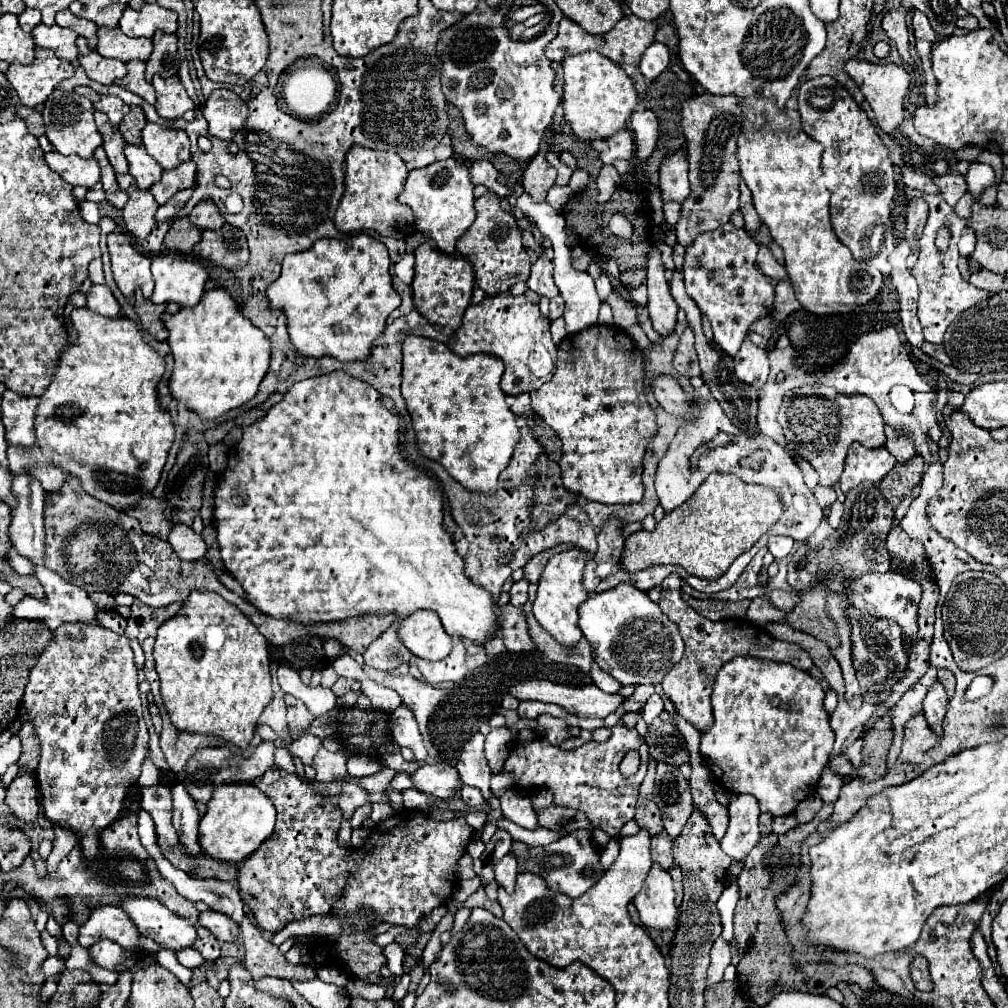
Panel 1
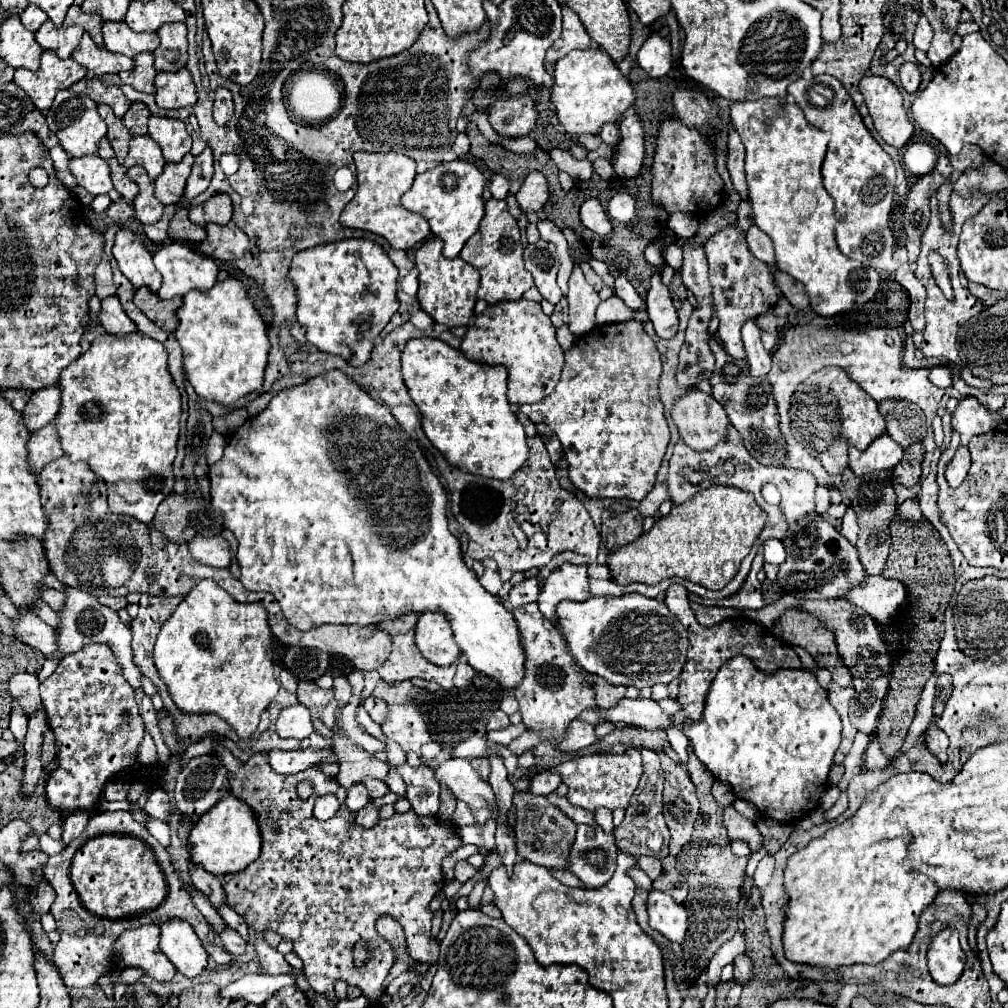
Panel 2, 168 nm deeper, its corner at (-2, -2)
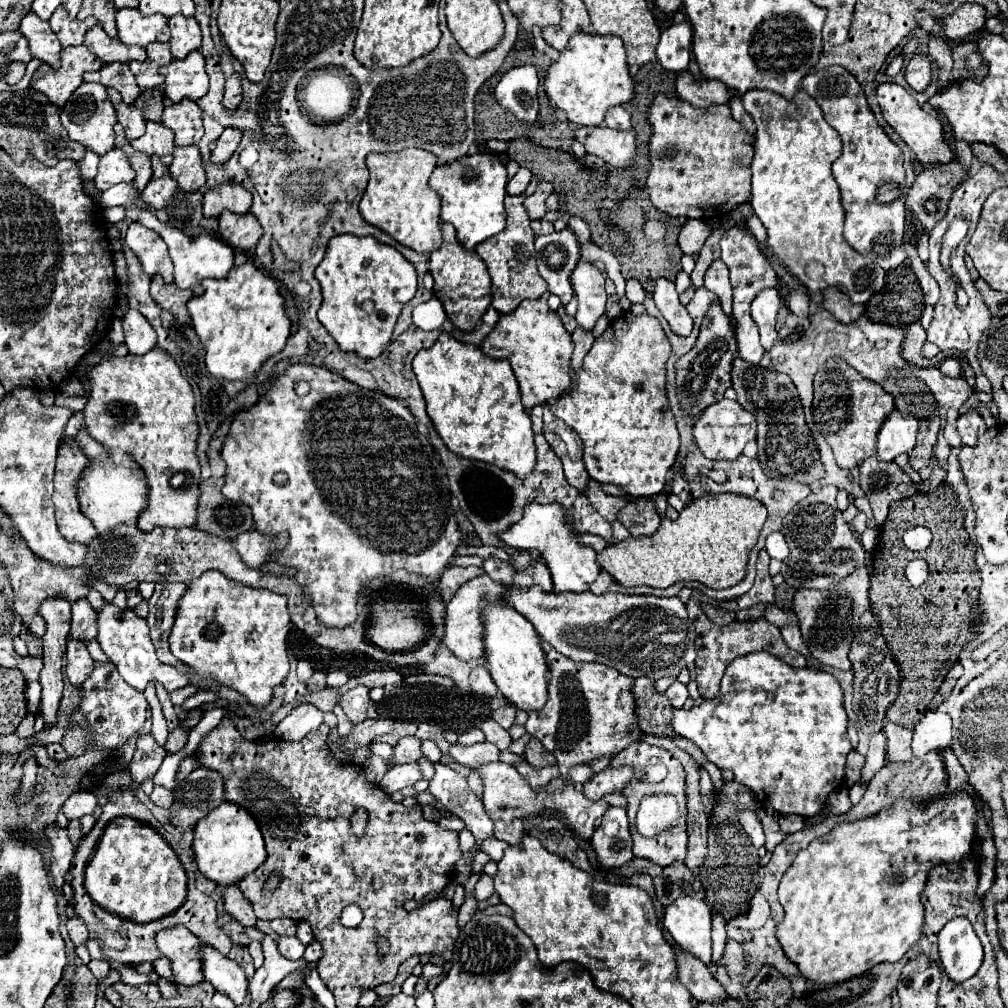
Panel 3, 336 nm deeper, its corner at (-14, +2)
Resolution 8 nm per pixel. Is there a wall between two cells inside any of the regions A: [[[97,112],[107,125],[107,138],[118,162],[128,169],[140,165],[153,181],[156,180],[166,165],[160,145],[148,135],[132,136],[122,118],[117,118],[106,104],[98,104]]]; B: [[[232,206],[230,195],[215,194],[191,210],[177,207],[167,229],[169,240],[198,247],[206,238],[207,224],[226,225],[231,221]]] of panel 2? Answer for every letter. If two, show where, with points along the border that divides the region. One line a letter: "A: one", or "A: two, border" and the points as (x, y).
A: two, border (133, 136), (128, 142), (128, 150), (123, 162)
B: two, border (189, 210), (187, 216), (194, 223), (205, 227)

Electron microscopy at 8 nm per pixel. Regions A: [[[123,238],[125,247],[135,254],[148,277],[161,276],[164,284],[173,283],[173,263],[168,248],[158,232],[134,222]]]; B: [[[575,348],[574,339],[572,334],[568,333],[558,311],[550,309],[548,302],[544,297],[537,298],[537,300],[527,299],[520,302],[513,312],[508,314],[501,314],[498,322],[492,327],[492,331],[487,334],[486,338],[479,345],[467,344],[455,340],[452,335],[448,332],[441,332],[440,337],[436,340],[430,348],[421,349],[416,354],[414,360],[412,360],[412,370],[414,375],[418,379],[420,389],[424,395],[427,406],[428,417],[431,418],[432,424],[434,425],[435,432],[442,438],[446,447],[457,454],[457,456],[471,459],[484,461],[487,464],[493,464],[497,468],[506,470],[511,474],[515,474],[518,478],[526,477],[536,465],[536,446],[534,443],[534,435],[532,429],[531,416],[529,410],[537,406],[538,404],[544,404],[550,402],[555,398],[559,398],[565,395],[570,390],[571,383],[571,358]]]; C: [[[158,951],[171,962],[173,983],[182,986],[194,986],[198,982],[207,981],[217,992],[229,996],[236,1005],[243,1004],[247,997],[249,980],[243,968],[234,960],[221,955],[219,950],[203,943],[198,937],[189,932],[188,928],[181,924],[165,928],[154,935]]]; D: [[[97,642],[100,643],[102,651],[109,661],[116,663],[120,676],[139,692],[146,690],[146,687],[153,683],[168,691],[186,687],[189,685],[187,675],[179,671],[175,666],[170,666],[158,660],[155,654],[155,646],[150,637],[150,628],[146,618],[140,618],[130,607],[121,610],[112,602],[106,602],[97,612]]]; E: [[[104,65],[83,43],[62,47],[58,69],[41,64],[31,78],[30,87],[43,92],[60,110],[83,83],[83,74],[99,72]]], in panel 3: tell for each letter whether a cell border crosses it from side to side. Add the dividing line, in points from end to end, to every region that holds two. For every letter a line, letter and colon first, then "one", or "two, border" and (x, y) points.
A: one
B: two, border (479, 345), (490, 357), (505, 359), (510, 364), (520, 392), (520, 401), (528, 411)
C: two, border (201, 941), (196, 948), (196, 955), (205, 980)
D: one
E: one

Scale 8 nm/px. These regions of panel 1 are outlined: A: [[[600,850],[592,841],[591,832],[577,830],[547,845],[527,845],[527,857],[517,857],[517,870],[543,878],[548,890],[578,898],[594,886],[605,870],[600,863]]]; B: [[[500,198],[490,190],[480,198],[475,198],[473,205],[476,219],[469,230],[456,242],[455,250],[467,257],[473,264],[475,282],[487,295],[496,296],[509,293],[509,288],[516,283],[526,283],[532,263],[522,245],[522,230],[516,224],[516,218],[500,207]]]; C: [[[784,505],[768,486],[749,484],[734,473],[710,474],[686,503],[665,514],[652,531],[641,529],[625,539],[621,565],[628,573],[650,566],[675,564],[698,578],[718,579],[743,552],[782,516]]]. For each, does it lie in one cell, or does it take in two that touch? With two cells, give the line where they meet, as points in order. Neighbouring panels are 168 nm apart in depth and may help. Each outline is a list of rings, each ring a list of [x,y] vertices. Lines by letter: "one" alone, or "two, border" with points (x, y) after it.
A: one
B: one
C: one

